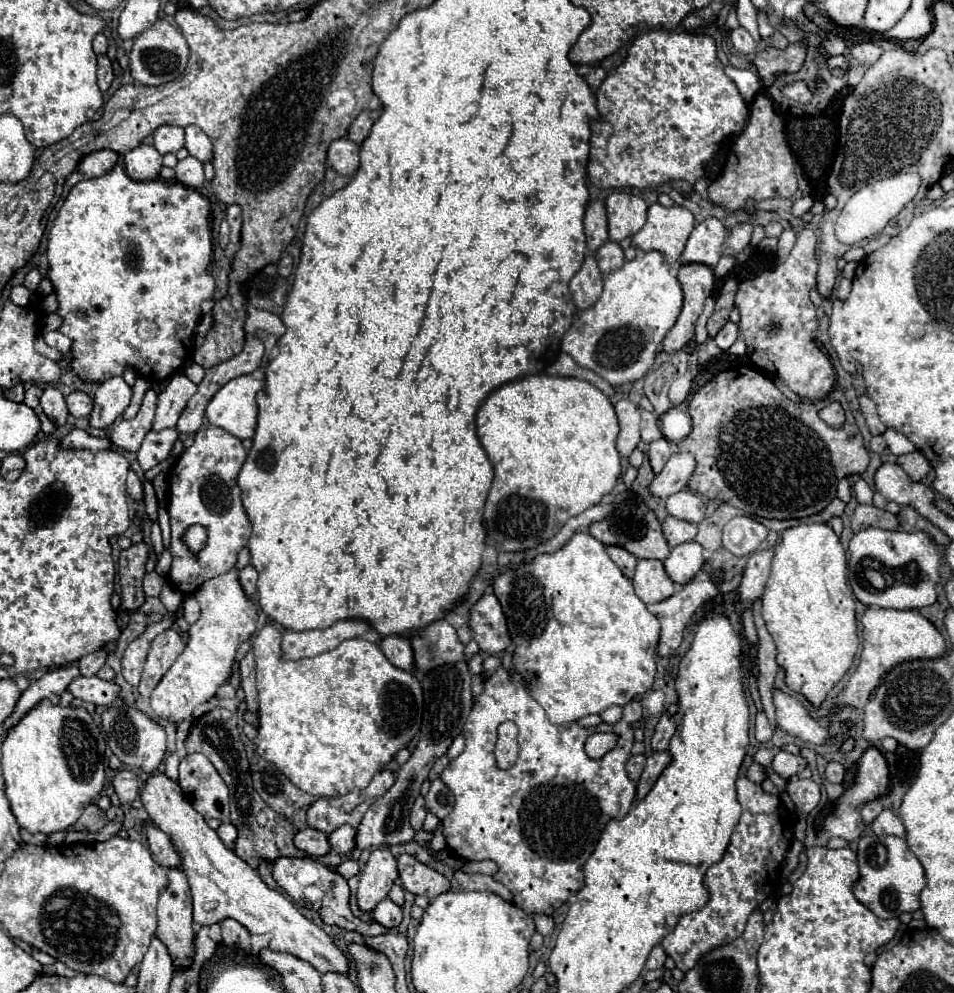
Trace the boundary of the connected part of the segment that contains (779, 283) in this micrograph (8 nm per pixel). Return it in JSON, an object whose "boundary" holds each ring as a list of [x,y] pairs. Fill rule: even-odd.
{"boundary":[[[811,229],[797,235],[797,243],[789,259],[759,277],[739,283],[735,305],[741,311],[739,337],[747,345],[751,361],[781,379],[793,393],[803,399],[825,399],[835,387],[835,371],[829,357],[815,343],[817,315],[809,299],[817,277],[817,237]]]}

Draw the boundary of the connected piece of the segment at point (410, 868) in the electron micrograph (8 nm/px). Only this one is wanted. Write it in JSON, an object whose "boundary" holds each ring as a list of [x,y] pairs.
{"boundary":[[[399,855],[397,861],[399,861],[399,879],[405,891],[413,895],[425,895],[429,899],[449,891],[449,879],[445,879],[439,871],[423,865],[415,857]]]}

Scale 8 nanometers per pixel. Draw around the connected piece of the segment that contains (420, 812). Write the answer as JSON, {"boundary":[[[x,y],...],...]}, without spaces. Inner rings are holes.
{"boundary":[[[419,795],[419,797],[415,799],[415,803],[413,803],[413,809],[411,809],[411,825],[413,825],[415,831],[423,827],[423,819],[425,819],[425,815],[427,815],[425,801],[423,801],[423,797]]]}

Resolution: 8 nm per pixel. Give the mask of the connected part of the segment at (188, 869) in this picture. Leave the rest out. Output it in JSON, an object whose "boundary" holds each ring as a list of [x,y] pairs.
{"boundary":[[[155,773],[145,783],[141,799],[151,821],[169,835],[175,851],[181,857],[181,869],[189,879],[193,895],[195,923],[213,925],[223,921],[225,917],[231,917],[251,933],[273,933],[273,951],[291,953],[303,961],[309,961],[319,973],[347,973],[347,957],[339,947],[335,947],[331,937],[305,915],[301,915],[285,895],[269,889],[243,859],[239,859],[231,849],[223,845],[217,831],[213,831],[205,823],[205,819],[185,801],[177,781],[171,781],[167,775]]]}

